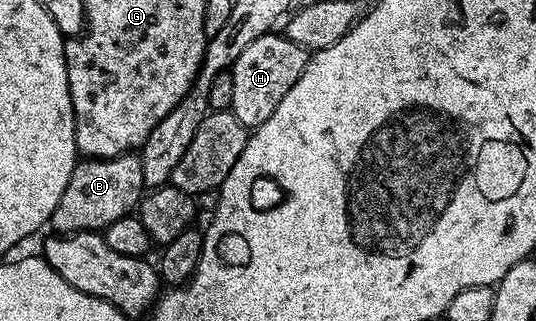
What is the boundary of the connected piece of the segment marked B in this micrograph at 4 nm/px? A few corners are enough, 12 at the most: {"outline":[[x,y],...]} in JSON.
{"outline":[[137,153],[75,165],[52,212],[60,234],[105,231],[139,209]]}

